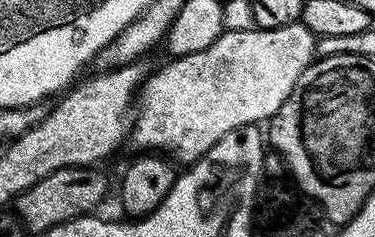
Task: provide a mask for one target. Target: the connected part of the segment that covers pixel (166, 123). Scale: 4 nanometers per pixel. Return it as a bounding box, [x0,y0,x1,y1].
[131,23,317,167]

